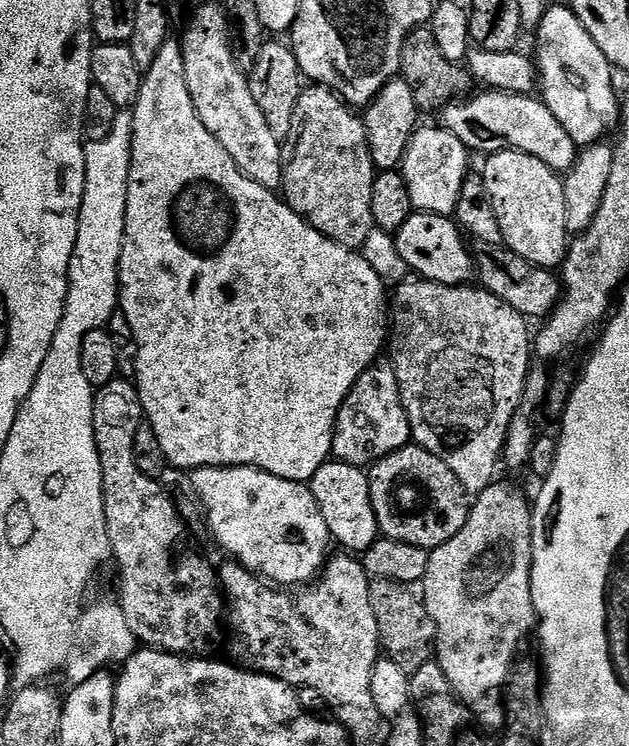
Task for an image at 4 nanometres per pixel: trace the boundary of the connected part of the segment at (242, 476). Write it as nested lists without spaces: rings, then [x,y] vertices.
[[[197,468],[191,473],[192,492],[200,499],[200,504],[204,507],[204,516],[208,519],[208,528],[212,531],[214,539],[220,543],[220,548],[224,552],[229,552],[231,559],[244,568],[249,568],[257,576],[265,581],[271,582],[276,586],[288,586],[284,584],[296,584],[295,586],[304,586],[316,579],[318,573],[323,569],[326,561],[329,559],[328,544],[330,545],[330,535],[325,518],[319,509],[318,502],[315,501],[307,483],[299,484],[286,478],[278,478],[274,474],[264,472],[261,468]]]

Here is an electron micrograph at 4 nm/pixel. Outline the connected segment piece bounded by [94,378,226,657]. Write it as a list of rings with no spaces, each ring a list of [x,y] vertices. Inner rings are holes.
[[[115,378],[106,385],[97,387],[94,392],[96,401],[94,402],[94,438],[98,446],[98,458],[102,462],[102,482],[104,483],[104,505],[106,506],[106,530],[108,531],[108,546],[111,559],[116,559],[116,568],[120,571],[120,600],[118,606],[122,610],[122,618],[126,618],[126,626],[136,635],[137,641],[141,645],[147,646],[152,650],[161,652],[171,652],[173,656],[187,657],[189,654],[204,654],[208,648],[208,643],[216,636],[216,631],[221,631],[222,621],[226,616],[226,601],[222,595],[222,589],[218,583],[218,572],[214,567],[211,568],[200,556],[180,556],[175,560],[172,551],[176,548],[176,543],[180,540],[184,528],[180,525],[180,516],[176,513],[176,506],[171,498],[164,493],[164,488],[160,485],[161,481],[155,476],[142,474],[134,462],[134,438],[142,423],[142,409],[140,406],[140,395],[136,393],[135,383],[131,379],[122,380]]]

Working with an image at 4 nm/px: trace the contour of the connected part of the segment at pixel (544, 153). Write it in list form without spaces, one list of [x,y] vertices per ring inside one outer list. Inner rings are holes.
[[[480,90],[477,96],[471,96],[457,98],[444,105],[439,113],[439,123],[453,132],[473,153],[491,154],[511,149],[539,158],[558,174],[572,168],[578,155],[578,145],[562,129],[561,123],[544,105],[543,99],[522,92],[495,90]]]

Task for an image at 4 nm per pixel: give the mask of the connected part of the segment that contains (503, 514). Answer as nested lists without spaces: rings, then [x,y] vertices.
[[[493,482],[471,501],[466,524],[454,538],[428,553],[422,581],[422,599],[436,627],[434,660],[450,682],[457,699],[481,724],[479,727],[503,729],[504,687],[508,675],[521,655],[520,647],[538,624],[532,601],[532,504],[512,484]]]

